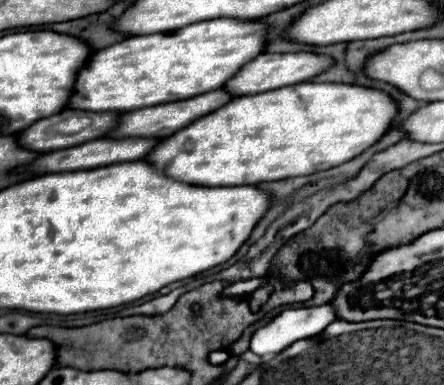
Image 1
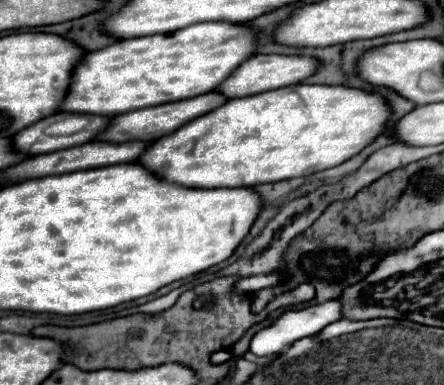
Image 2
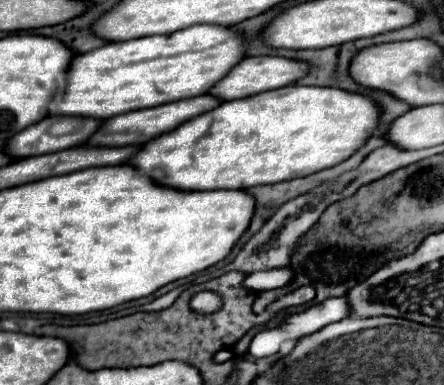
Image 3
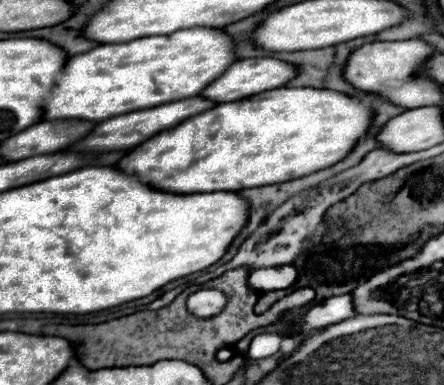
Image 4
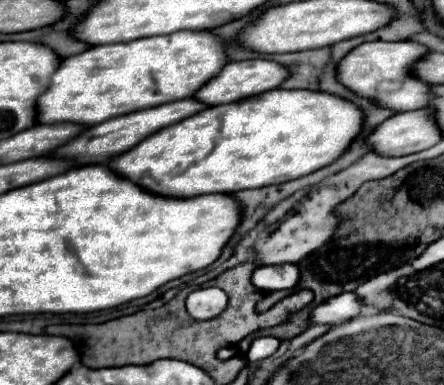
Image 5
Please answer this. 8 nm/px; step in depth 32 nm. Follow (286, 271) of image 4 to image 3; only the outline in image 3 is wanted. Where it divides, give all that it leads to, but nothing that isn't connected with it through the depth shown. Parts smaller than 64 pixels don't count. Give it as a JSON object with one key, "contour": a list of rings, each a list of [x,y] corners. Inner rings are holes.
{"contour":[[[284,266],[284,268],[272,268],[272,270],[262,270],[262,272],[252,272],[246,276],[244,286],[248,290],[274,290],[274,288],[284,288],[290,284],[294,278],[294,270]]]}

